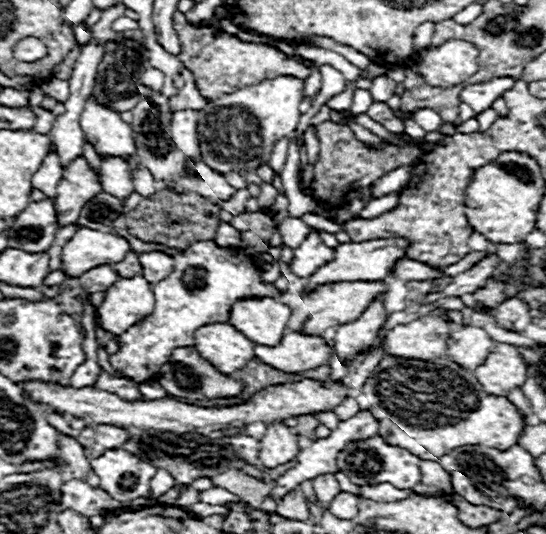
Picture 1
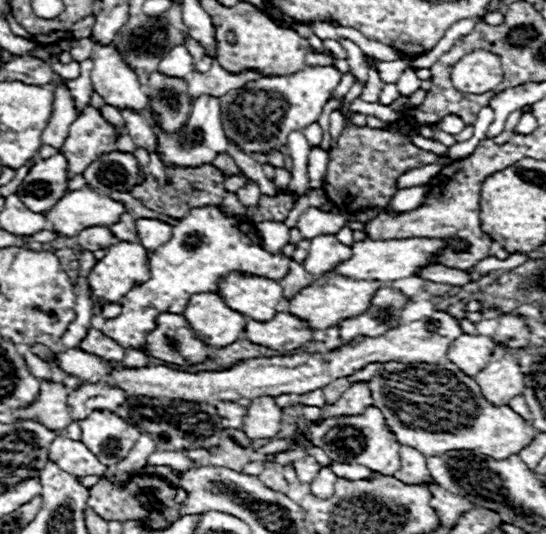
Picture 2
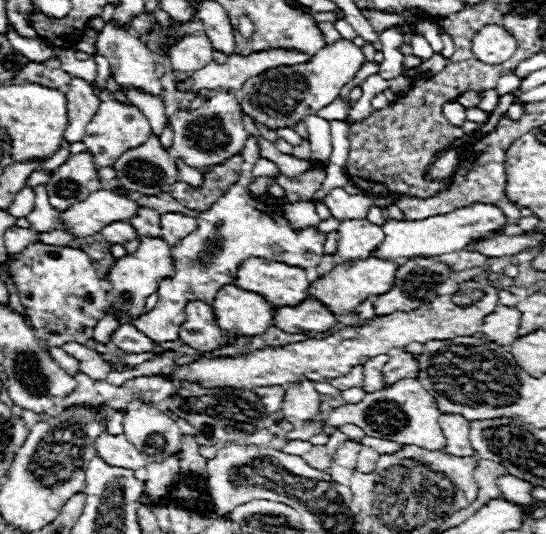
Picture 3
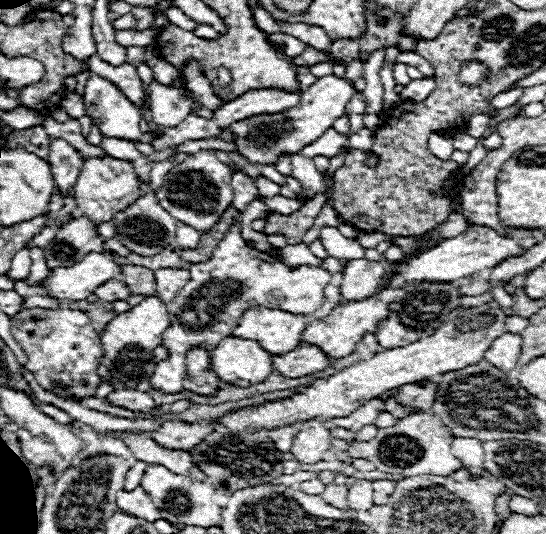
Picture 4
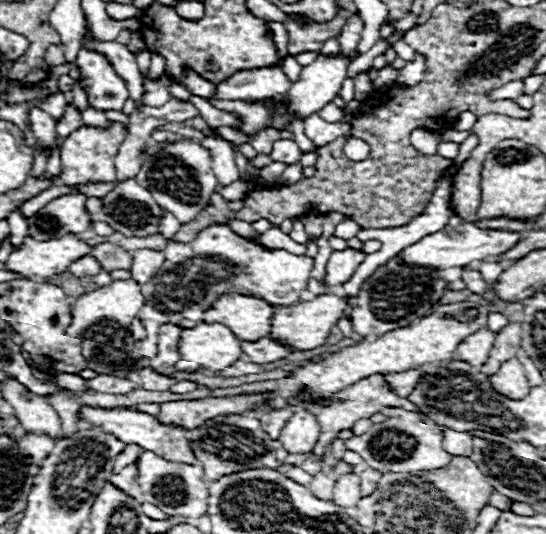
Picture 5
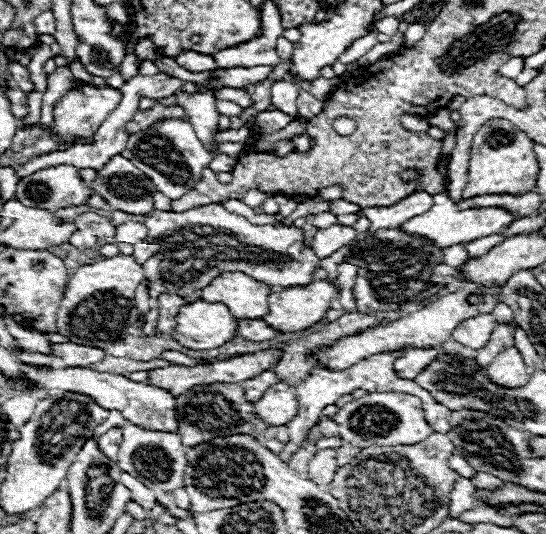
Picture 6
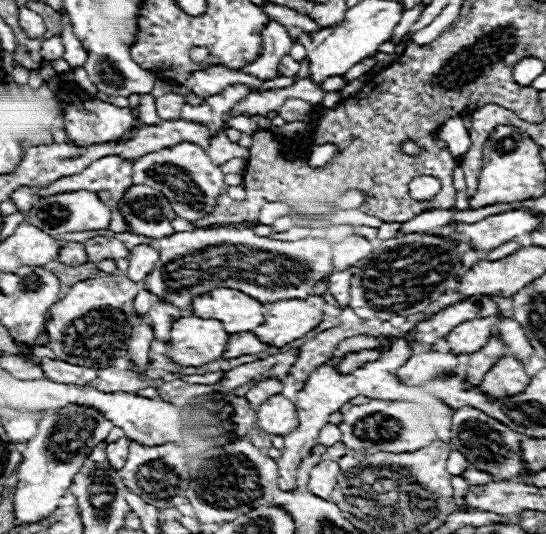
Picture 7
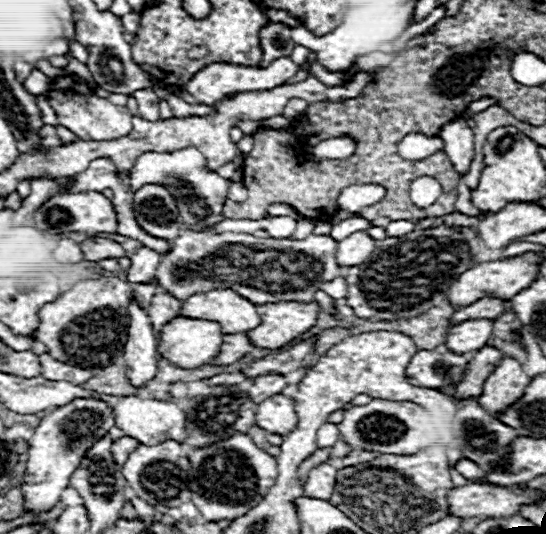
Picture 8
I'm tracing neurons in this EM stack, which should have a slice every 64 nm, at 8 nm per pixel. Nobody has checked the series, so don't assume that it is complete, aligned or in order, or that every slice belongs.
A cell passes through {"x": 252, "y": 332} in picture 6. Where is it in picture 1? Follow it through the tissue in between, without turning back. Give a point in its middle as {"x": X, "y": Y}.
{"x": 296, "y": 354}

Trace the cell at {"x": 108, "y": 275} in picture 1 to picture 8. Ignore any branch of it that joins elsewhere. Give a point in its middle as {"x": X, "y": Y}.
{"x": 67, "y": 251}

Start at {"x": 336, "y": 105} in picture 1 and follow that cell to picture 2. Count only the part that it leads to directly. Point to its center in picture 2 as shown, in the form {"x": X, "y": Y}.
{"x": 372, "y": 93}

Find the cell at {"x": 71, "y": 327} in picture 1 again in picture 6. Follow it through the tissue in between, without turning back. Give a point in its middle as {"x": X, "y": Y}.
{"x": 30, "y": 284}

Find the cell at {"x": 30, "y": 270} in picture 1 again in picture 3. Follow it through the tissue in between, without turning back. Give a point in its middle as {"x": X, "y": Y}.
{"x": 43, "y": 218}

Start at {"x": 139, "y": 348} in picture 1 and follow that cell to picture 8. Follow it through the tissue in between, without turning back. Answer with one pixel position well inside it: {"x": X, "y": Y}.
{"x": 262, "y": 271}

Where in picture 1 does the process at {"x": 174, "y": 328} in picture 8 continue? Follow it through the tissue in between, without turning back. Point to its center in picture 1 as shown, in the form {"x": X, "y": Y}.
{"x": 226, "y": 348}

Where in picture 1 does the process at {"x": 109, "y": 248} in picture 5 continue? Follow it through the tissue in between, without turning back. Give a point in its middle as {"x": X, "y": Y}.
{"x": 130, "y": 267}

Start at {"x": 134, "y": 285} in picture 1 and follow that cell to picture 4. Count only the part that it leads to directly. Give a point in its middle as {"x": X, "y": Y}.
{"x": 128, "y": 340}

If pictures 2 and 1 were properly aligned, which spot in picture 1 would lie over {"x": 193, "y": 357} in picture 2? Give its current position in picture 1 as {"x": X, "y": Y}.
{"x": 203, "y": 389}

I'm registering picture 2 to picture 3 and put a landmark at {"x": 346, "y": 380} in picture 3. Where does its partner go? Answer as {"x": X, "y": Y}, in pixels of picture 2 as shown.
{"x": 308, "y": 399}

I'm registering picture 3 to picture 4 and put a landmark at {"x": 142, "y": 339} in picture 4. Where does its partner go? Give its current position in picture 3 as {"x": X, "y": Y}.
{"x": 141, "y": 283}

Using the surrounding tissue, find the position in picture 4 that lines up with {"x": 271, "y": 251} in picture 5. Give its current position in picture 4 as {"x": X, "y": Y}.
{"x": 293, "y": 266}

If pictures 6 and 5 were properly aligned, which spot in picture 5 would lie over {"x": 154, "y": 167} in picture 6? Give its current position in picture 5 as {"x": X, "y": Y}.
{"x": 168, "y": 196}

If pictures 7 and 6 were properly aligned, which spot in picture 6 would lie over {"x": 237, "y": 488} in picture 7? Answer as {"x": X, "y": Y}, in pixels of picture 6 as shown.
{"x": 235, "y": 475}

